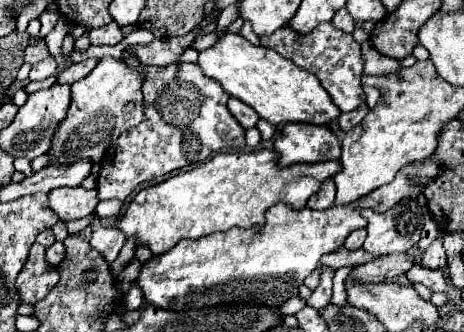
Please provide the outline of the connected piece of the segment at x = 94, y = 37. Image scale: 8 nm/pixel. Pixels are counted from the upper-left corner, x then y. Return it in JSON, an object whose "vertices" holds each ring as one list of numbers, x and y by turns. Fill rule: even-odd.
{"vertices":[[111,22,107,26,91,30,89,38,91,38,91,44,97,44,97,46,101,46,101,44,111,44,113,46,113,44,119,44,125,38,125,34,121,32,121,28,115,22]]}

